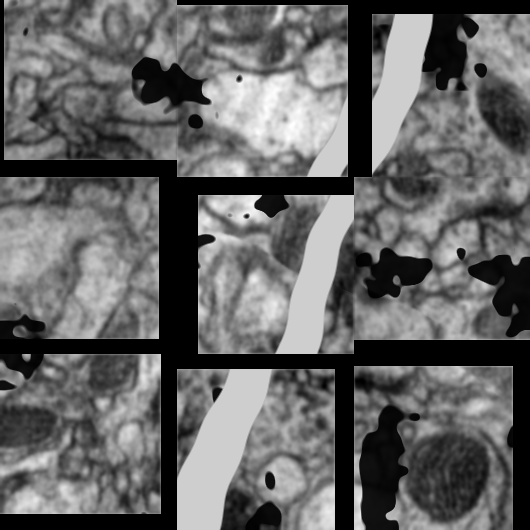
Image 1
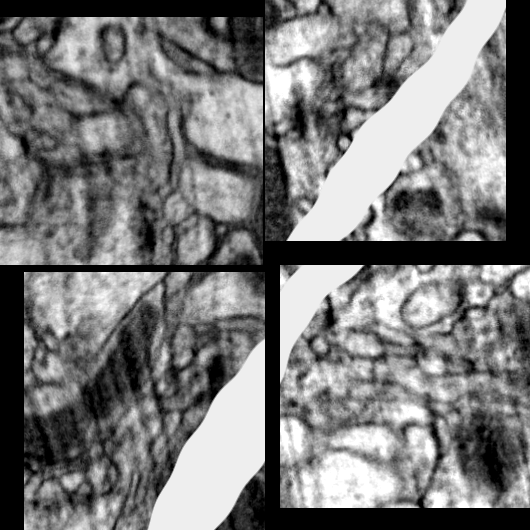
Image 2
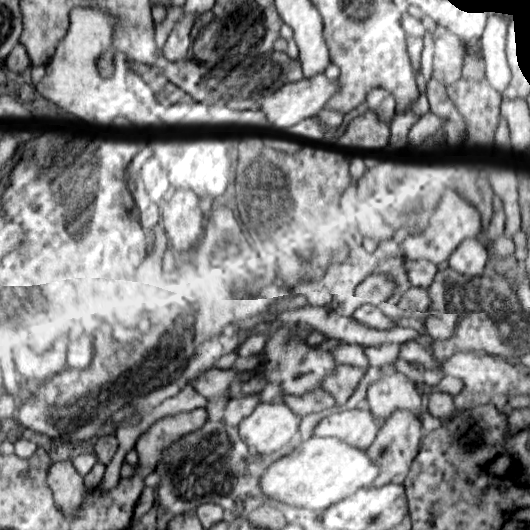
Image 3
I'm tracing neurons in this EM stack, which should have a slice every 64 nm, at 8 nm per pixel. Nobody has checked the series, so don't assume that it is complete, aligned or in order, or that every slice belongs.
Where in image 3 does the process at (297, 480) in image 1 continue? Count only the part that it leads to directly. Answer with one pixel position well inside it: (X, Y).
(270, 426)

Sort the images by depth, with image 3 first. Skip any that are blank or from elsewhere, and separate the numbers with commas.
3, 2, 1

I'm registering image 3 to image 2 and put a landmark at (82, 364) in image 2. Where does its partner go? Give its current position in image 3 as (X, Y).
(119, 356)

